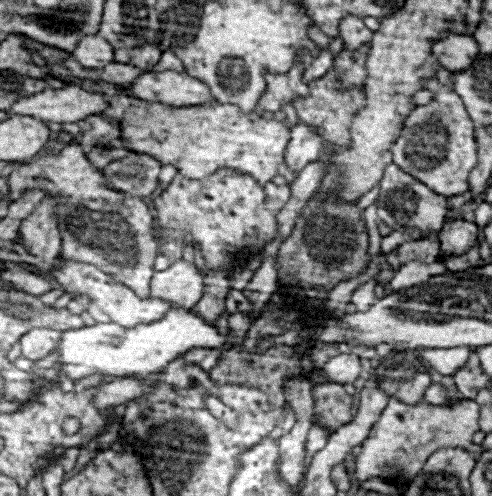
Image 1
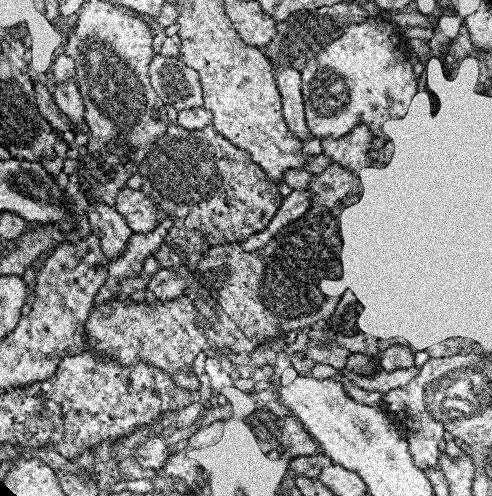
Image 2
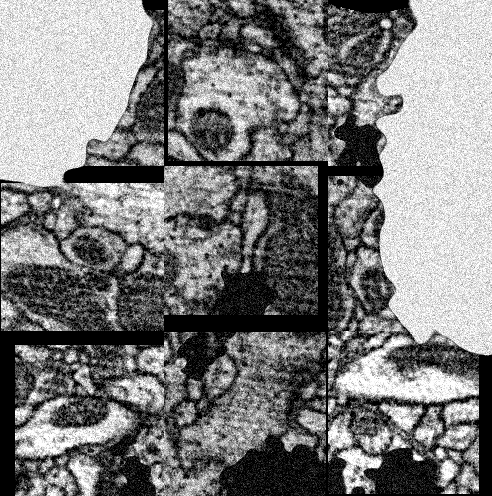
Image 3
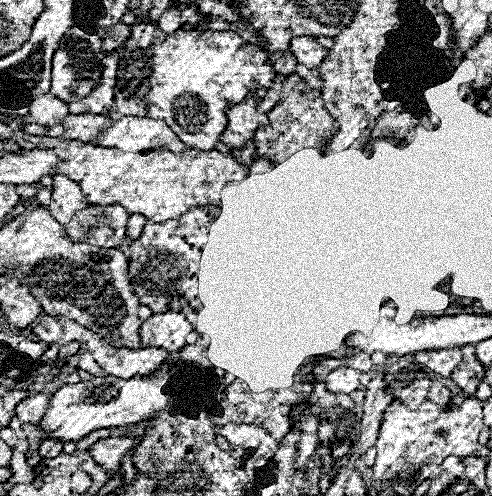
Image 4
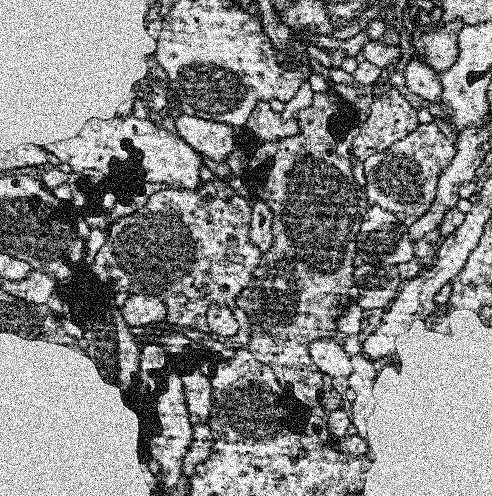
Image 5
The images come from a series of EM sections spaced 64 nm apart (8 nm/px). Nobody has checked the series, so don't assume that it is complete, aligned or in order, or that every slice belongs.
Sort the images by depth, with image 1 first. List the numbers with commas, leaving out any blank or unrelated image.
1, 4, 3, 2, 5

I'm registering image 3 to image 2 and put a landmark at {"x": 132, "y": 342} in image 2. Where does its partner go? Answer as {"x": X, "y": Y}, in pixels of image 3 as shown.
{"x": 229, "y": 451}

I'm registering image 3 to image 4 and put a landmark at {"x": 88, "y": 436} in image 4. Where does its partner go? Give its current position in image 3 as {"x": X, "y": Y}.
{"x": 71, "y": 451}

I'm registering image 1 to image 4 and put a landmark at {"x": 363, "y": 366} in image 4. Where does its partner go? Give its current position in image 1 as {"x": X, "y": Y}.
{"x": 367, "y": 352}

